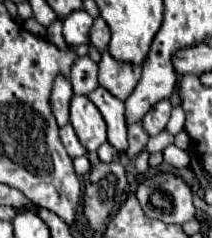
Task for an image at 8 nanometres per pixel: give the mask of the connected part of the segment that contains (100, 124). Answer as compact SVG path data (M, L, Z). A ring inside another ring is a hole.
M73 95L71 99L71 125L89 153L97 151L97 147L107 139L105 119L85 95Z

